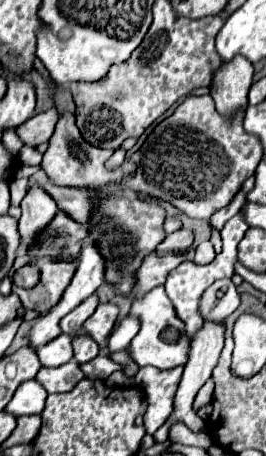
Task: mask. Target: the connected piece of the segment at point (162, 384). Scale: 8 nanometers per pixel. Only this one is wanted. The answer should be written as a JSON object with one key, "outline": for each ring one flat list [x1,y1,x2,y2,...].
{"outline":[[144,366,136,372,134,380,138,386,144,382,144,390,148,396,148,410,144,414,146,434,154,434,170,416,172,400,182,376,182,366,170,370,154,370,154,366]]}

